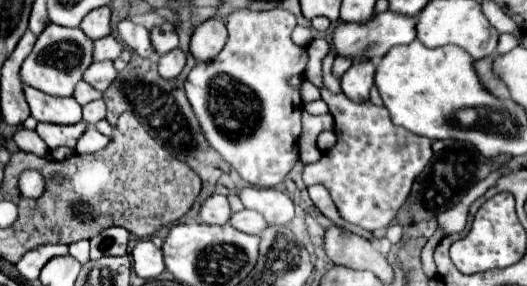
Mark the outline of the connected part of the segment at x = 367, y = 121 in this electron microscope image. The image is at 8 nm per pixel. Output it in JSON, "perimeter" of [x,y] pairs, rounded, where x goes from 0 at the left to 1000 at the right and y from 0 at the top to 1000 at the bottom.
{"perimeter":[[[596,133],[584,154],[588,210],[577,266],[607,308],[611,350],[622,364],[630,406],[638,413],[641,497],[634,517],[615,531],[600,573],[577,580],[577,643],[611,643],[622,657],[645,755],[657,776],[676,783],[698,811],[729,804],[778,685],[778,657],[789,615],[812,580],[820,552],[820,490],[744,434],[744,413],[729,371],[710,371],[702,350],[676,364],[649,322],[626,329],[611,301],[607,259],[607,217],[622,182],[626,154],[615,133]]]}

